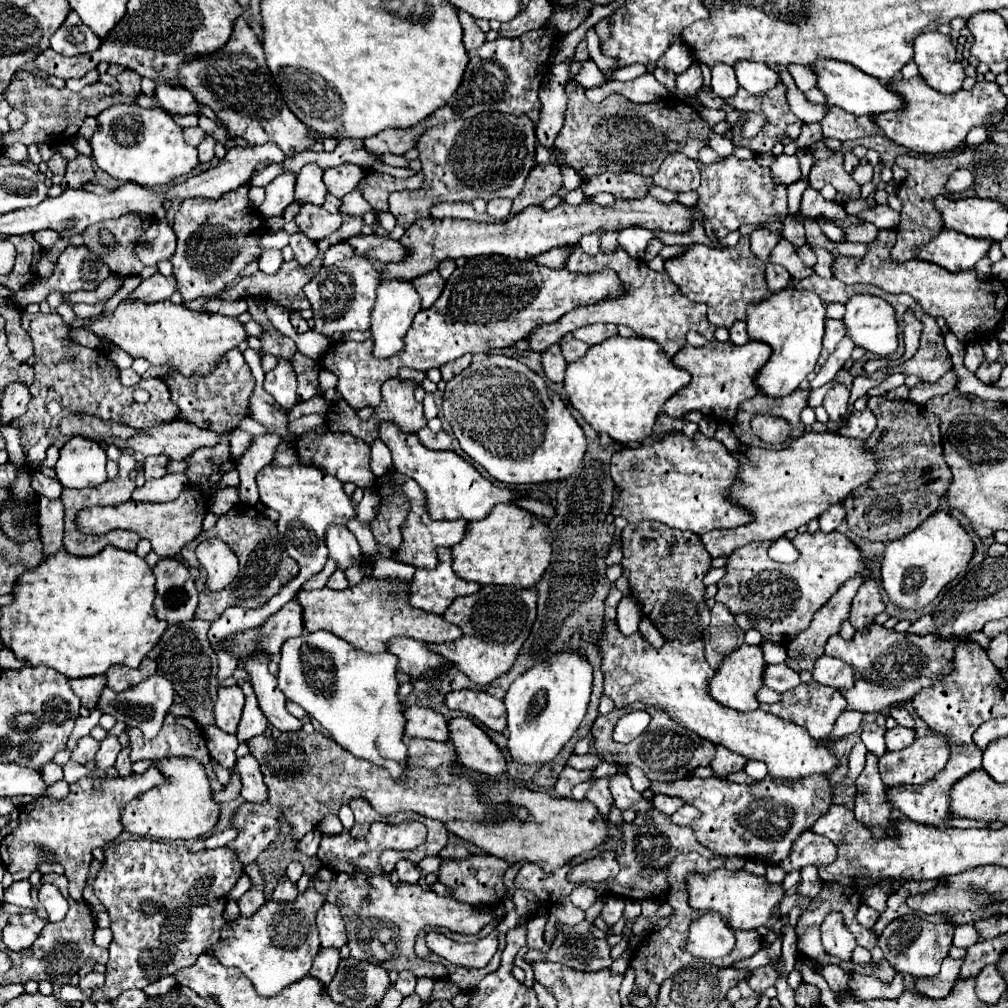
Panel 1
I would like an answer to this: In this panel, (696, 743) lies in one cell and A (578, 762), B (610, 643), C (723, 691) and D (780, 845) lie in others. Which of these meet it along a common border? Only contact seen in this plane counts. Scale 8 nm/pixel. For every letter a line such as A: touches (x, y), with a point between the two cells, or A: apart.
A: touches (597, 755)
B: touches (669, 717)
C: apart
D: touches (672, 781)

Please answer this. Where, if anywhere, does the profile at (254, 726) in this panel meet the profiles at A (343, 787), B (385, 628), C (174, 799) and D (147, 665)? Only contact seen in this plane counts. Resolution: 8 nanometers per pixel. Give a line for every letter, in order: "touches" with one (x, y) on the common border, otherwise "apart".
A: touches (255, 736)
B: apart
C: apart
D: apart

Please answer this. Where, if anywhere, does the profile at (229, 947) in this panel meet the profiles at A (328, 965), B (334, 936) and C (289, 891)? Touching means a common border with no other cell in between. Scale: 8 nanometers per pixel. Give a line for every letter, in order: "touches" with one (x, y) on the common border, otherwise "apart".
A: touches (313, 960)
B: touches (316, 923)
C: touches (283, 901)

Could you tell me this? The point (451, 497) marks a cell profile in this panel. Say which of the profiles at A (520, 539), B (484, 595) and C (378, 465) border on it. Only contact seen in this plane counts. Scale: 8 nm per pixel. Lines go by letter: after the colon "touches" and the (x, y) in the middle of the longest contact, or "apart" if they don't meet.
A: touches (490, 511)
B: apart
C: touches (389, 451)

